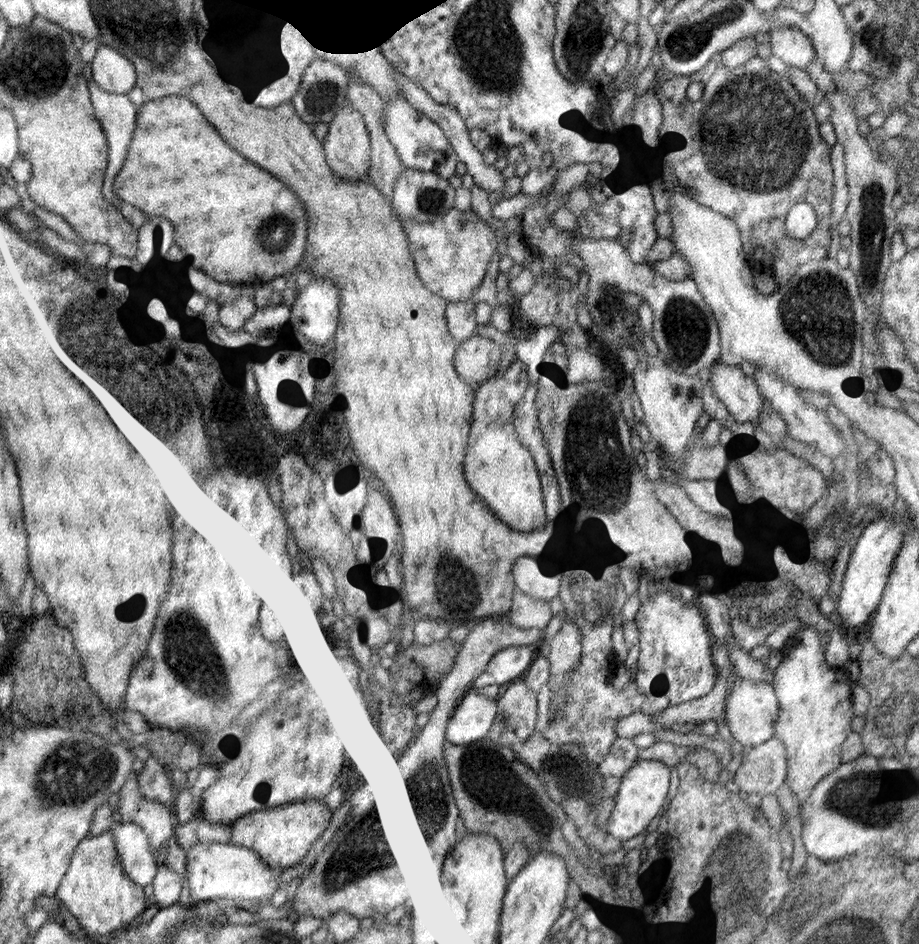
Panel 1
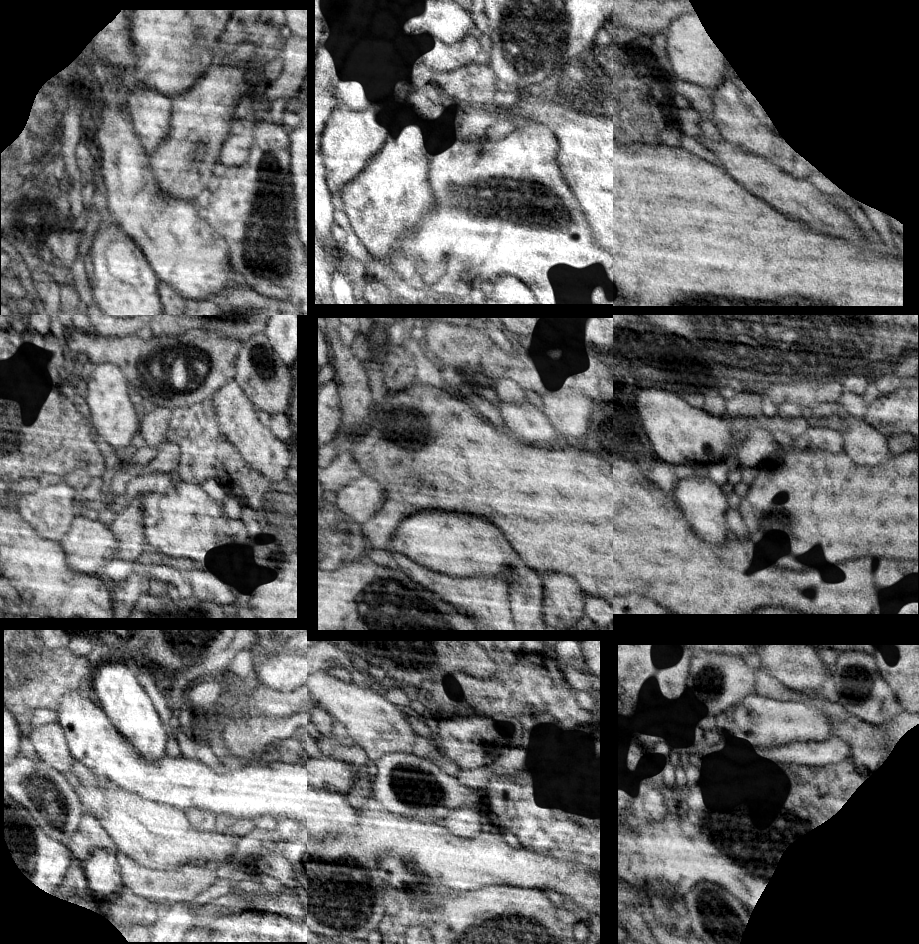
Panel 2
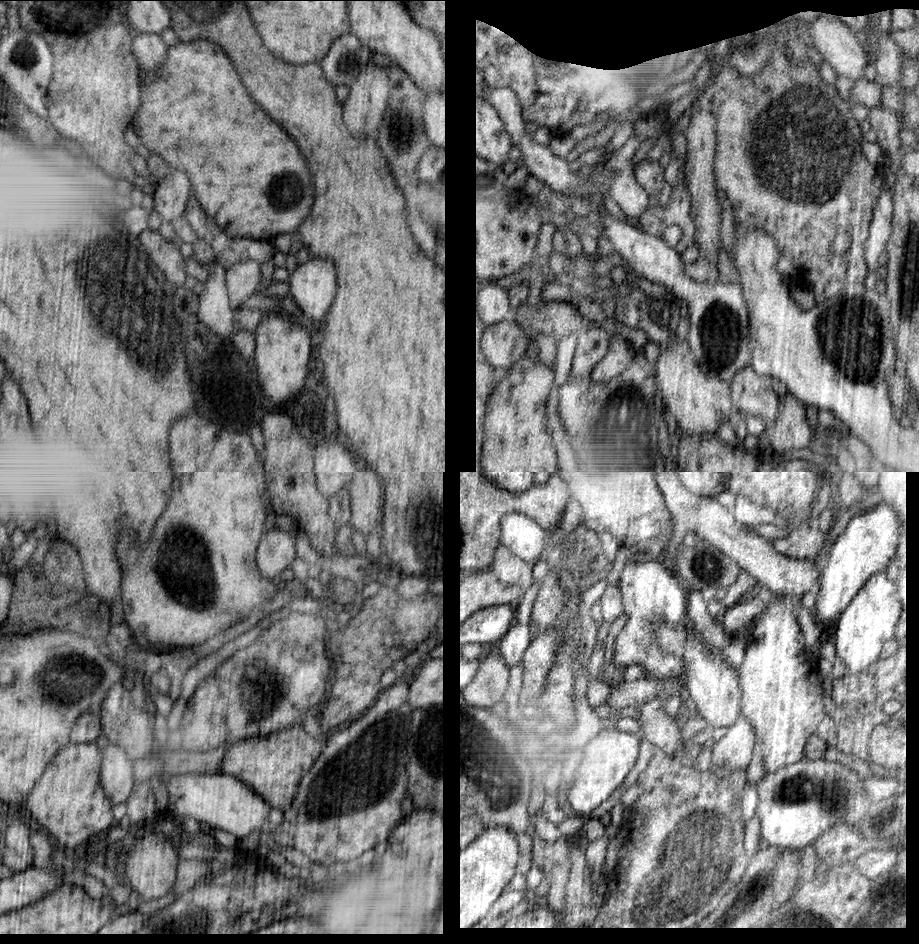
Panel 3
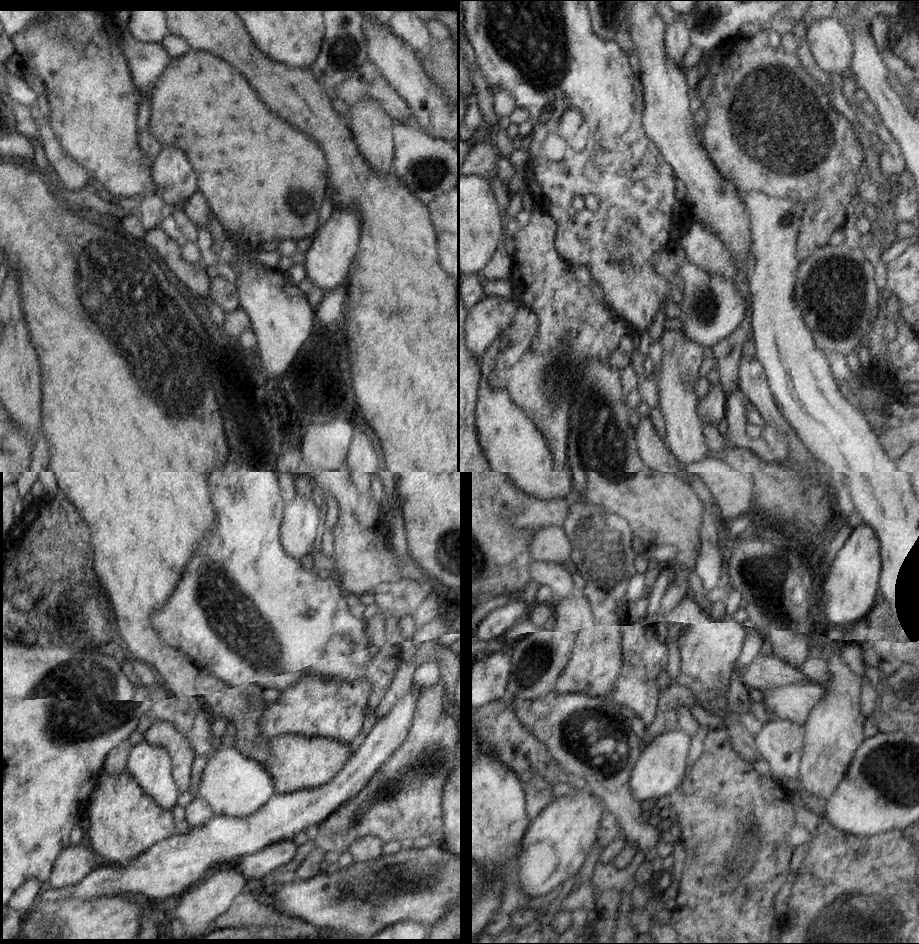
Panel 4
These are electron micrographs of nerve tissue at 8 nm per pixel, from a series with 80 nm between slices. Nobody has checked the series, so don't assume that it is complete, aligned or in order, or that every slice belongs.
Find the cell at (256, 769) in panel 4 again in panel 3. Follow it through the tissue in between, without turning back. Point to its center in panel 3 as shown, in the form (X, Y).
(223, 802)

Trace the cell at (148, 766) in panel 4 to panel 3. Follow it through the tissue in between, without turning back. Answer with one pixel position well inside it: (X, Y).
(118, 777)

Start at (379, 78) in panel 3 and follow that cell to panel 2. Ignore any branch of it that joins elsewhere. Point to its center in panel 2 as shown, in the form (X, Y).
(797, 666)

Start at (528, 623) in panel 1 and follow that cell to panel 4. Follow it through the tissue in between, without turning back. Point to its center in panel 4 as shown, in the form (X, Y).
(555, 575)

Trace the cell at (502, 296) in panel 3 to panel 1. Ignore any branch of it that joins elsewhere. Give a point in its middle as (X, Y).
(460, 318)

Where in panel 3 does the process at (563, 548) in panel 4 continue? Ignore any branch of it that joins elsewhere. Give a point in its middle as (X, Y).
(521, 535)

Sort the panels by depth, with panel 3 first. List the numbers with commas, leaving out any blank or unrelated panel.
3, 1, 2, 4

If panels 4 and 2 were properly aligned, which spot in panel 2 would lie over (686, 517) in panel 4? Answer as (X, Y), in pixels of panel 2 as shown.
(268, 605)

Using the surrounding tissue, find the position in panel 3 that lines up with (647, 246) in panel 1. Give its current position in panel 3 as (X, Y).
(694, 246)

